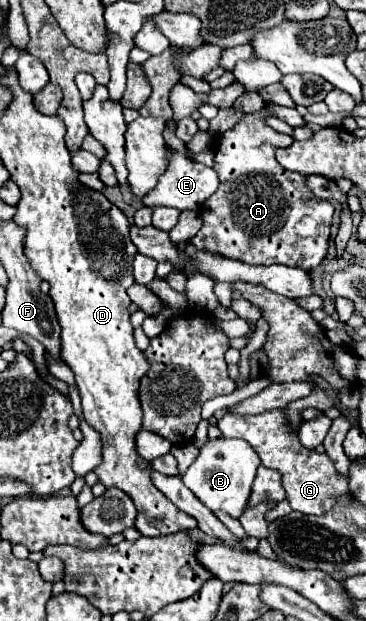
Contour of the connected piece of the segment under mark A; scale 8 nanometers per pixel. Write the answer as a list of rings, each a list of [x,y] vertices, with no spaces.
[[[264,106],[260,112],[246,114],[238,120],[234,128],[212,138],[214,150],[214,170],[218,172],[220,186],[218,190],[202,204],[202,228],[190,240],[198,250],[214,250],[216,254],[226,254],[226,258],[236,258],[246,264],[270,266],[299,267],[310,271],[320,266],[328,252],[328,236],[330,236],[330,220],[334,214],[334,206],[328,200],[314,198],[314,194],[306,186],[306,176],[300,172],[284,170],[276,160],[276,150],[292,144],[292,138],[286,134],[278,134],[270,130],[266,118],[272,116],[270,108]]]

